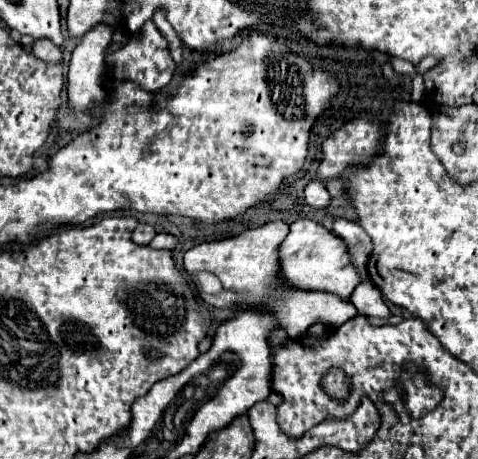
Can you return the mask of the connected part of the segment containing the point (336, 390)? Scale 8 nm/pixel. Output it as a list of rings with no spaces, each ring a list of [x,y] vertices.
[[[331,371],[327,377],[325,377],[325,383],[323,383],[325,391],[329,391],[329,395],[333,395],[335,399],[343,399],[347,395],[347,389],[349,385],[345,383],[345,375],[341,375],[339,371]]]

